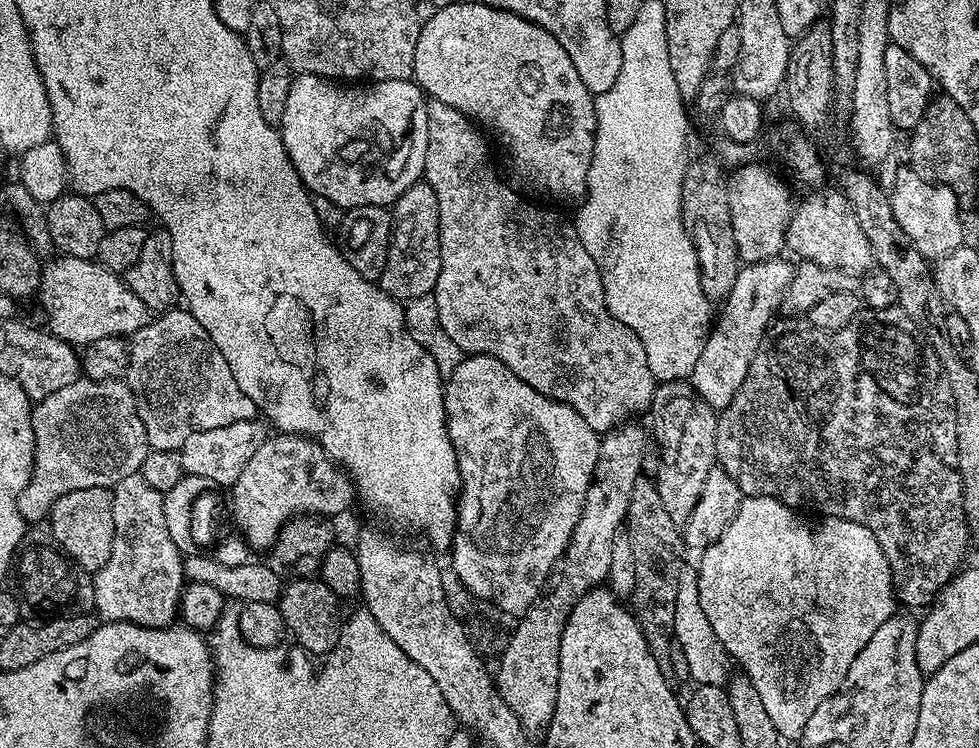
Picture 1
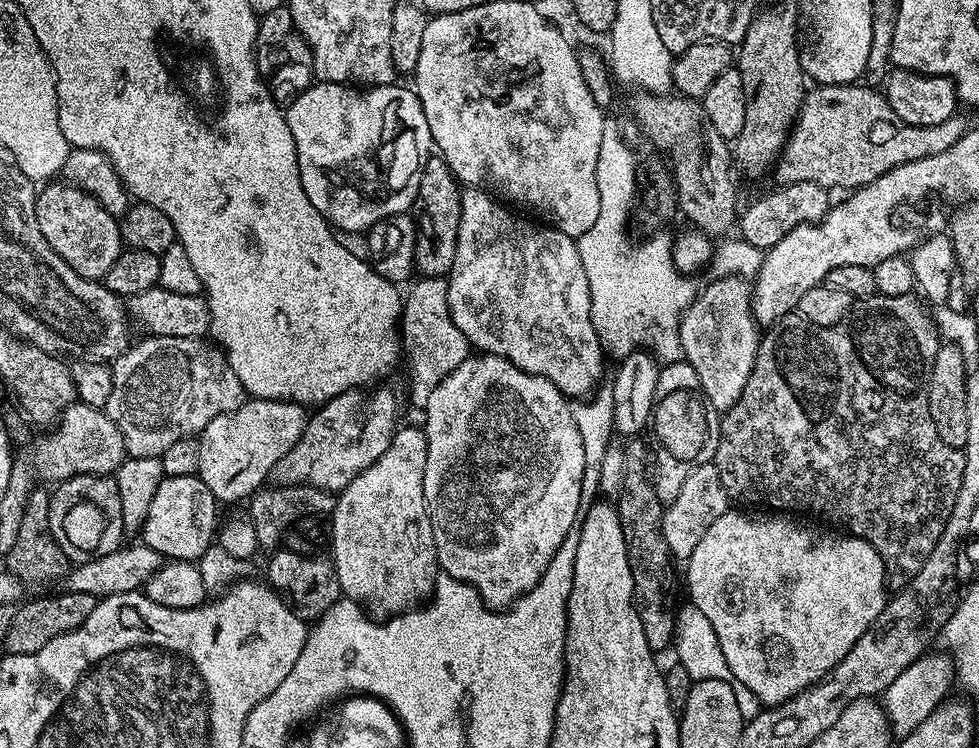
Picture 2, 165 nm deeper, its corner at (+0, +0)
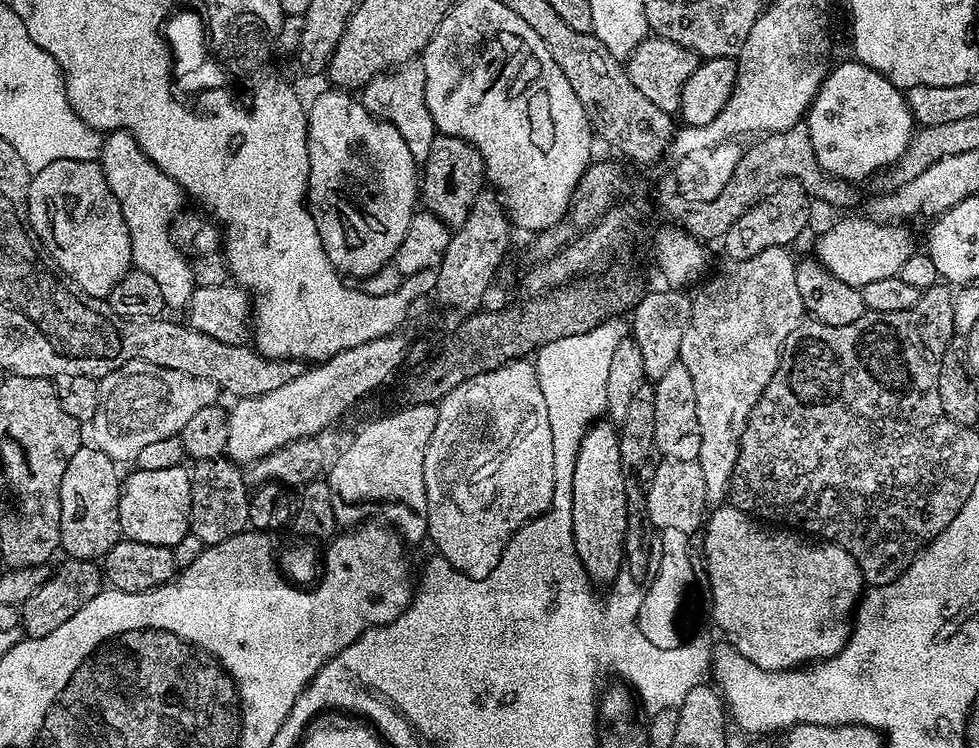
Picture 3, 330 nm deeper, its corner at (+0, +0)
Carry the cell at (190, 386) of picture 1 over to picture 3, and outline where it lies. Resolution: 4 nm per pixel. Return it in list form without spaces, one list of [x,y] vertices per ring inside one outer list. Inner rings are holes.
[[[141,360],[118,366],[118,370],[99,377],[98,383],[100,401],[98,414],[90,421],[91,443],[117,462],[135,461],[145,446],[162,442],[162,438],[179,437],[182,426],[190,422],[192,415],[198,414],[202,406],[210,406],[218,400],[216,385]]]

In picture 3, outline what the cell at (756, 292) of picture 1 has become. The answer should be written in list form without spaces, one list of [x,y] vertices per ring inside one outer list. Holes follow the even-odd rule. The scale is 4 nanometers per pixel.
[[[852,216],[849,220],[840,220],[833,228],[828,228],[816,240],[815,259],[820,264],[834,274],[834,278],[842,278],[842,282],[846,282],[850,286],[862,289],[866,286],[866,282],[879,282],[881,278],[890,278],[898,276],[902,270],[903,263],[914,253],[912,240],[908,237],[904,226],[897,226],[892,222],[877,222],[871,218],[863,218]]]

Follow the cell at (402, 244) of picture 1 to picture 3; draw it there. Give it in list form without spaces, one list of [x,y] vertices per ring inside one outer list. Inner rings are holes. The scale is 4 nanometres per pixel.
[[[436,135],[434,142],[430,142],[430,154],[422,161],[418,192],[423,207],[434,213],[449,229],[458,229],[462,222],[466,222],[485,184],[484,163],[476,147],[462,138]]]

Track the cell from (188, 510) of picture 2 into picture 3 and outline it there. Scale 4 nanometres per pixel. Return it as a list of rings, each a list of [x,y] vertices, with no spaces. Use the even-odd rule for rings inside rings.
[[[187,467],[170,470],[136,468],[120,485],[118,518],[121,533],[134,542],[173,549],[191,526],[191,478]]]

